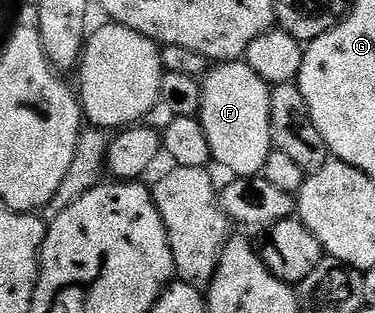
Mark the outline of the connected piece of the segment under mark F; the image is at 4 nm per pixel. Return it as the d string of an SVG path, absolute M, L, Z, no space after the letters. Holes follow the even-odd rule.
M244 60L215 65L201 79L202 113L200 121L208 136L210 157L219 162L234 178L261 175L268 156L275 149L270 115L272 87ZM214 70L214 71L213 71Z

